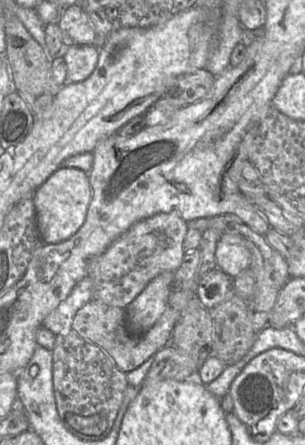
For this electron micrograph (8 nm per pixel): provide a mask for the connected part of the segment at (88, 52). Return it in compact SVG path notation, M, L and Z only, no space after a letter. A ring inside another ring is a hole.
M95 46L64 48L62 56L67 66L67 82L79 83L90 77L99 58Z

